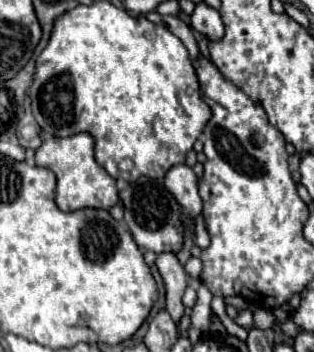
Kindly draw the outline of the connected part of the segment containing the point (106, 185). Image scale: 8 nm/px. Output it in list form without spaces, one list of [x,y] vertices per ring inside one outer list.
[[[76,133],[70,137],[48,137],[36,149],[36,165],[46,167],[56,173],[56,205],[62,211],[76,211],[84,207],[110,209],[118,203],[116,179],[112,179],[106,169],[102,169],[94,159],[94,137],[90,133]]]

